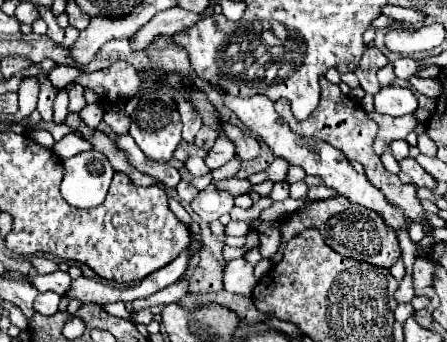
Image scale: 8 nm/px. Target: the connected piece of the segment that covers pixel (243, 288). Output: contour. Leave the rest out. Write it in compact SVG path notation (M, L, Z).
M235 259L225 265L225 289L237 295L251 295L253 287L257 285L253 277L253 265L245 259Z

